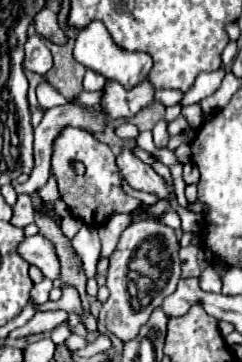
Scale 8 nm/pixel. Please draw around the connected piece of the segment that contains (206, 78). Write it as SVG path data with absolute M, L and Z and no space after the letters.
M218 68L214 72L202 72L196 77L194 86L184 94L182 98L182 104L196 104L200 102L202 98L208 98L210 94L214 94L220 84L222 84L222 78L224 78L224 68Z

